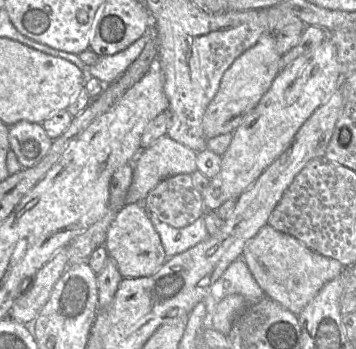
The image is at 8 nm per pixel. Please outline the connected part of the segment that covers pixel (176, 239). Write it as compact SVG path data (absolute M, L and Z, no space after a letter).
M147 212L159 234L167 258L185 252L209 236L204 216L200 216L188 226L175 228L160 221L153 213Z

